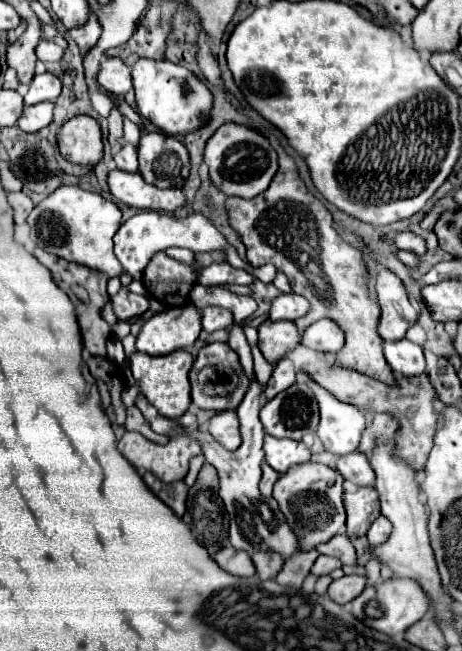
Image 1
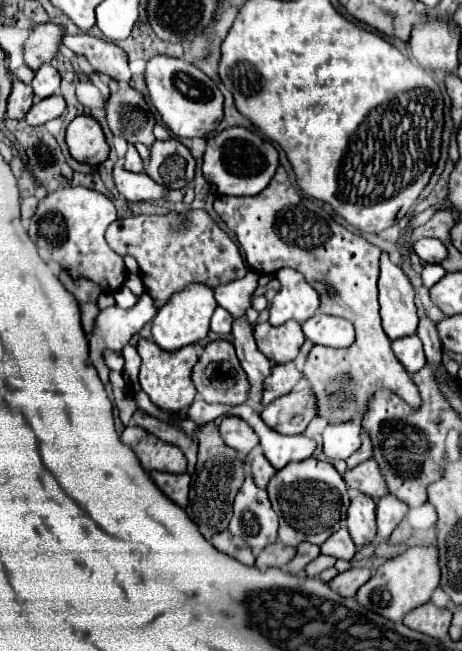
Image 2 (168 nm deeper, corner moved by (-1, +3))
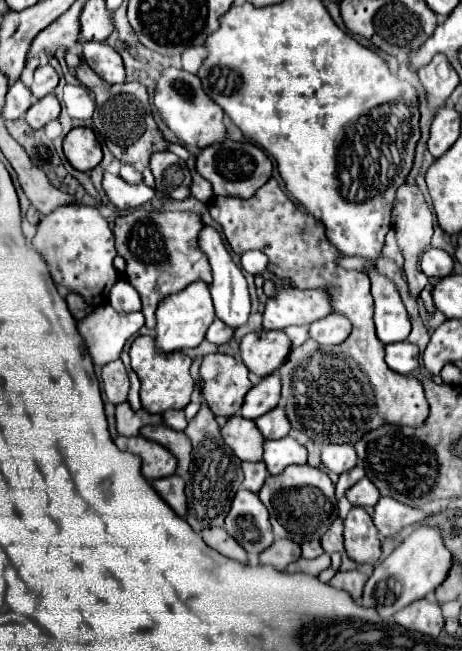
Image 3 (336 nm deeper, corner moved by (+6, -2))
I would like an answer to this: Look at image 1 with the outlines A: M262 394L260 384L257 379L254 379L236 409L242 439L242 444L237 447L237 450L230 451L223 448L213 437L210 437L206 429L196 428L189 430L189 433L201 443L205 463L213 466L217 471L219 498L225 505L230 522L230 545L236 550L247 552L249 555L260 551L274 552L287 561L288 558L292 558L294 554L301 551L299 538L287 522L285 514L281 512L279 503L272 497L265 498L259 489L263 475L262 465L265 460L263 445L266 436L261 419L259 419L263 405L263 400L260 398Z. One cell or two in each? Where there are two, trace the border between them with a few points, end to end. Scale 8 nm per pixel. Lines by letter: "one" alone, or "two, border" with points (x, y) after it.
A: one

